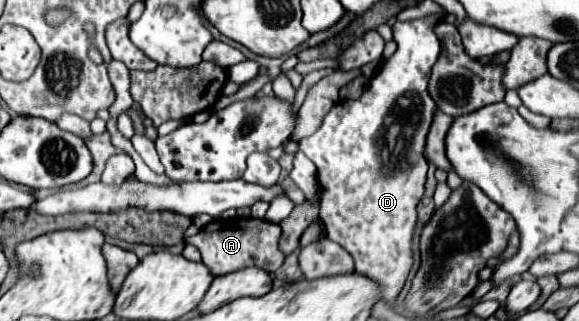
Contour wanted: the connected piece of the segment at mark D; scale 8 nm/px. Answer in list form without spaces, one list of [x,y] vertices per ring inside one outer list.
[[[425,16],[425,18],[419,18],[419,20],[411,20],[411,22],[395,22],[393,24],[393,36],[395,36],[395,42],[397,42],[397,50],[395,54],[385,60],[385,68],[371,80],[371,86],[361,94],[361,98],[357,100],[343,100],[343,102],[337,102],[329,114],[325,116],[323,120],[323,126],[309,138],[303,138],[299,140],[299,150],[305,152],[305,156],[309,156],[309,160],[317,166],[317,182],[321,186],[321,198],[319,198],[319,218],[325,226],[325,234],[329,240],[337,242],[339,246],[343,246],[353,262],[355,262],[355,272],[357,274],[365,274],[369,278],[373,278],[375,282],[379,282],[383,288],[385,288],[385,302],[393,302],[399,294],[399,290],[403,288],[403,282],[407,280],[407,274],[411,270],[411,264],[413,264],[413,258],[411,258],[411,238],[413,238],[413,230],[415,230],[415,222],[417,222],[417,204],[425,192],[425,176],[427,176],[427,160],[423,156],[423,144],[425,144],[425,136],[429,132],[429,126],[433,122],[433,110],[435,110],[435,102],[431,100],[429,92],[427,92],[427,82],[429,82],[429,72],[431,72],[431,66],[435,64],[437,56],[439,56],[439,50],[441,50],[441,44],[437,40],[437,36],[433,34],[433,26],[441,20],[441,16]]]

